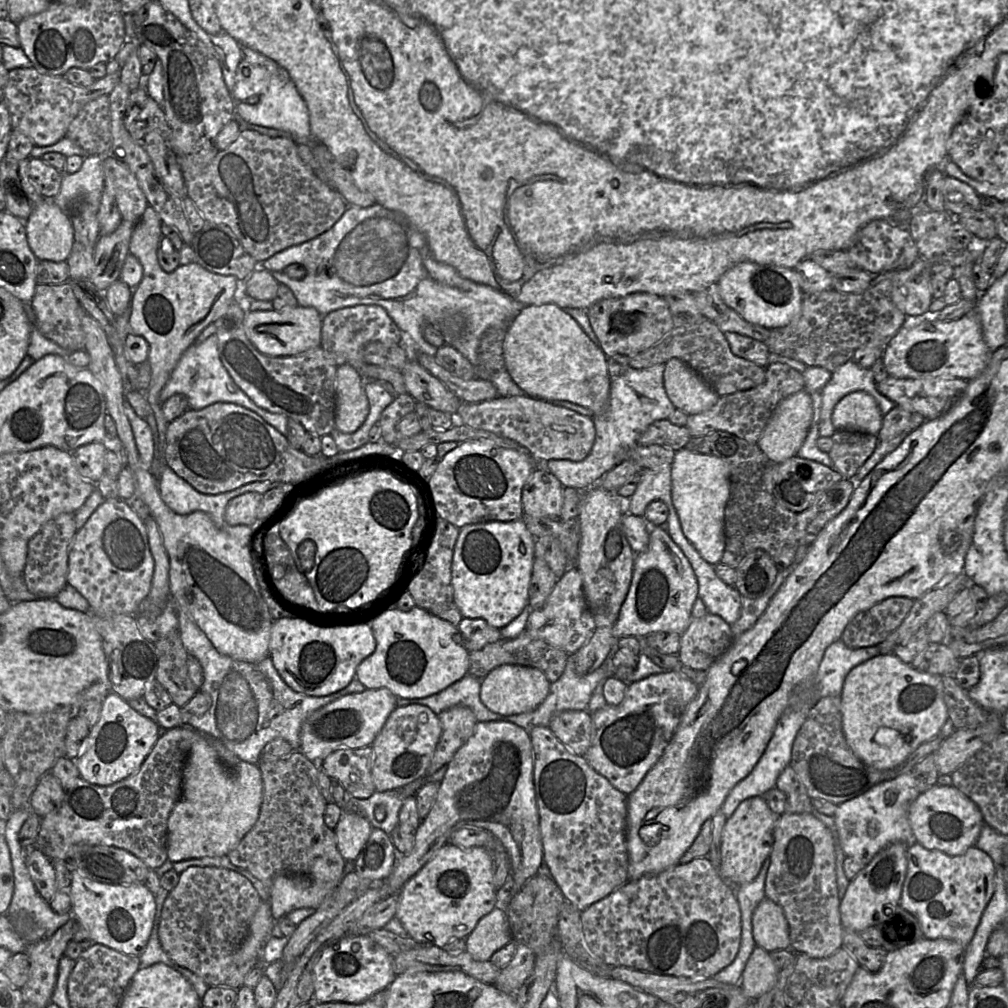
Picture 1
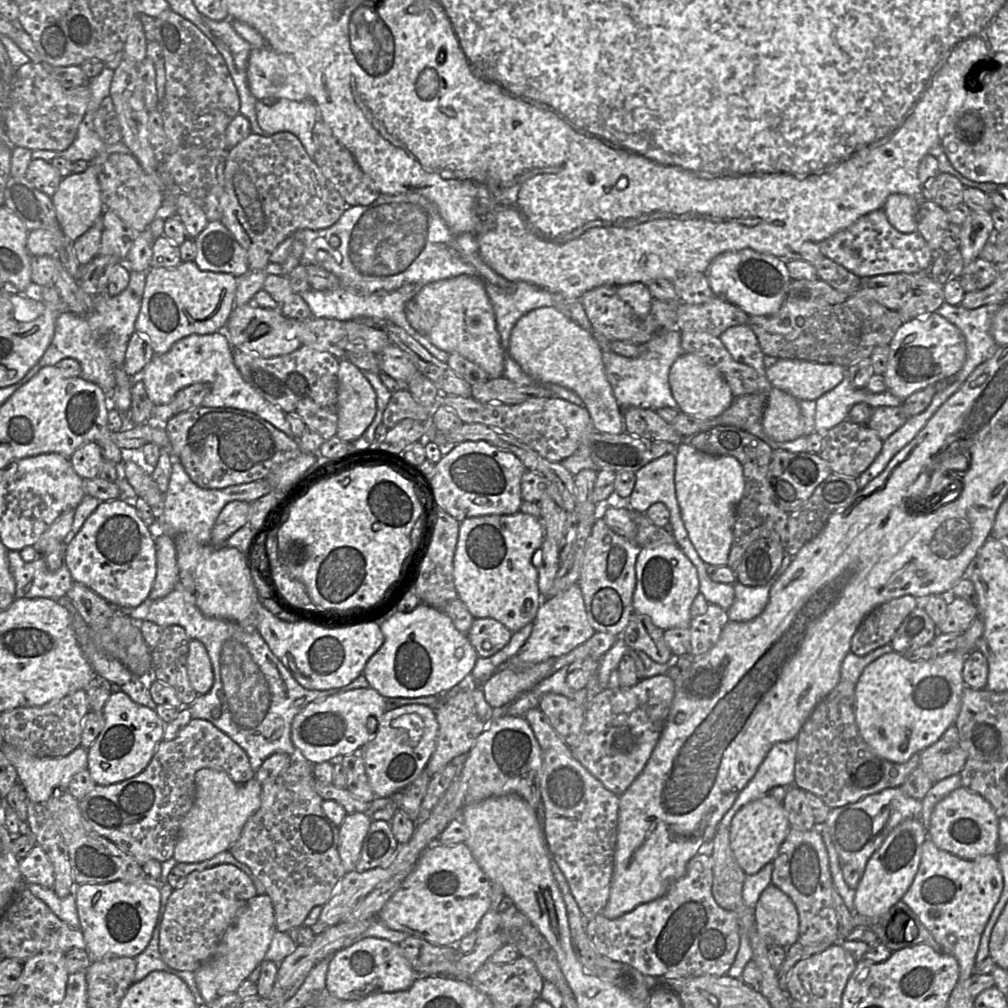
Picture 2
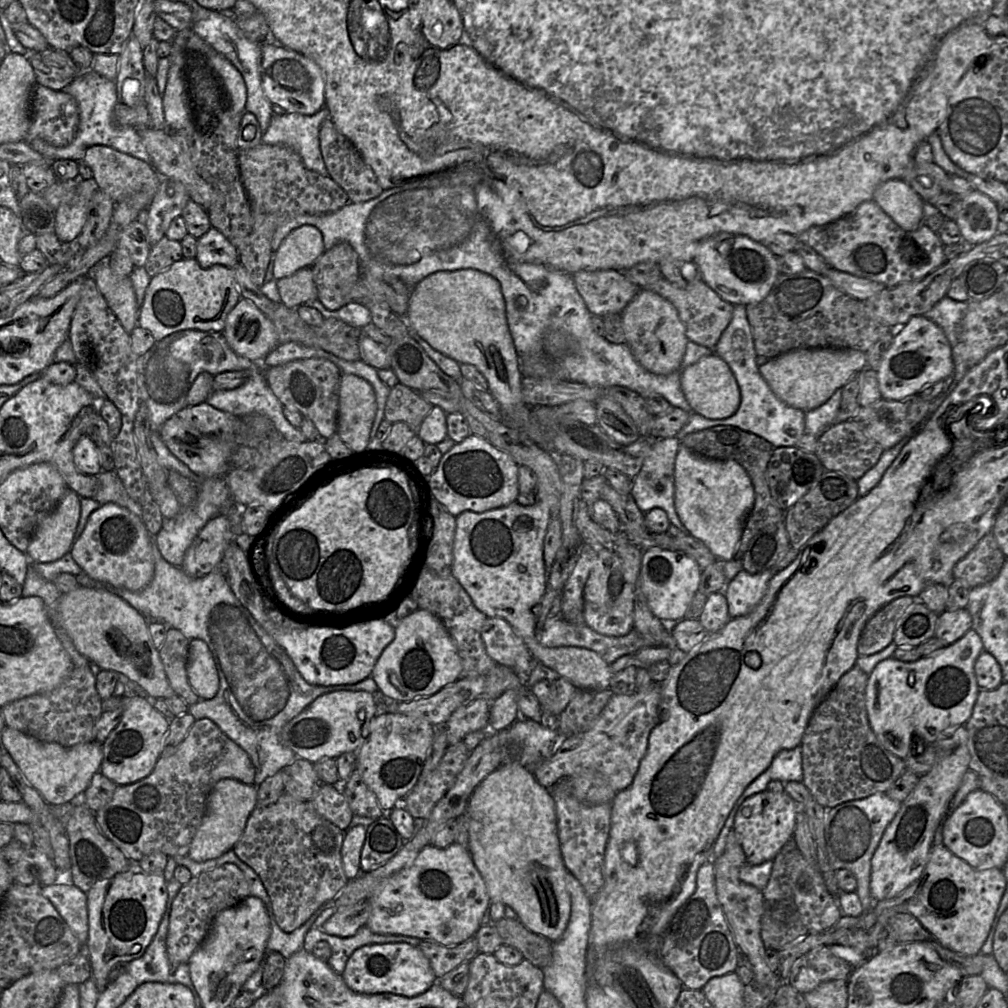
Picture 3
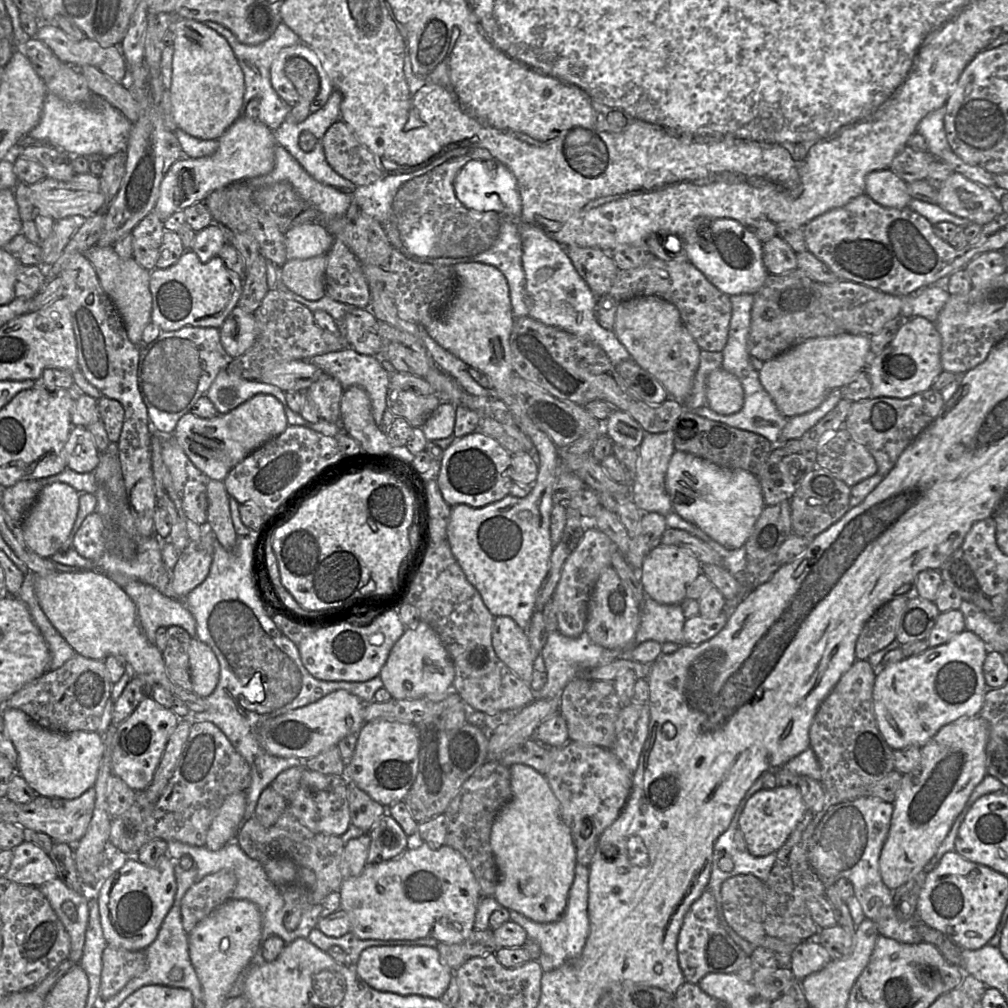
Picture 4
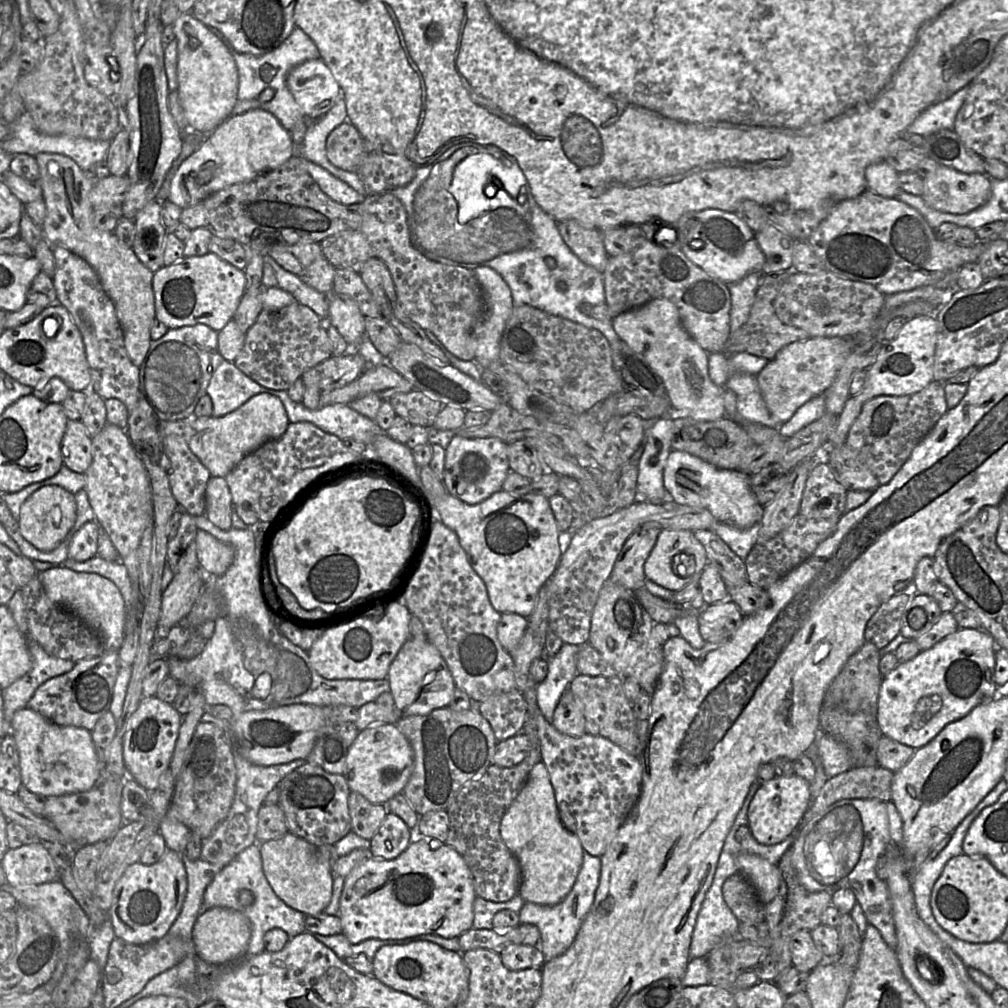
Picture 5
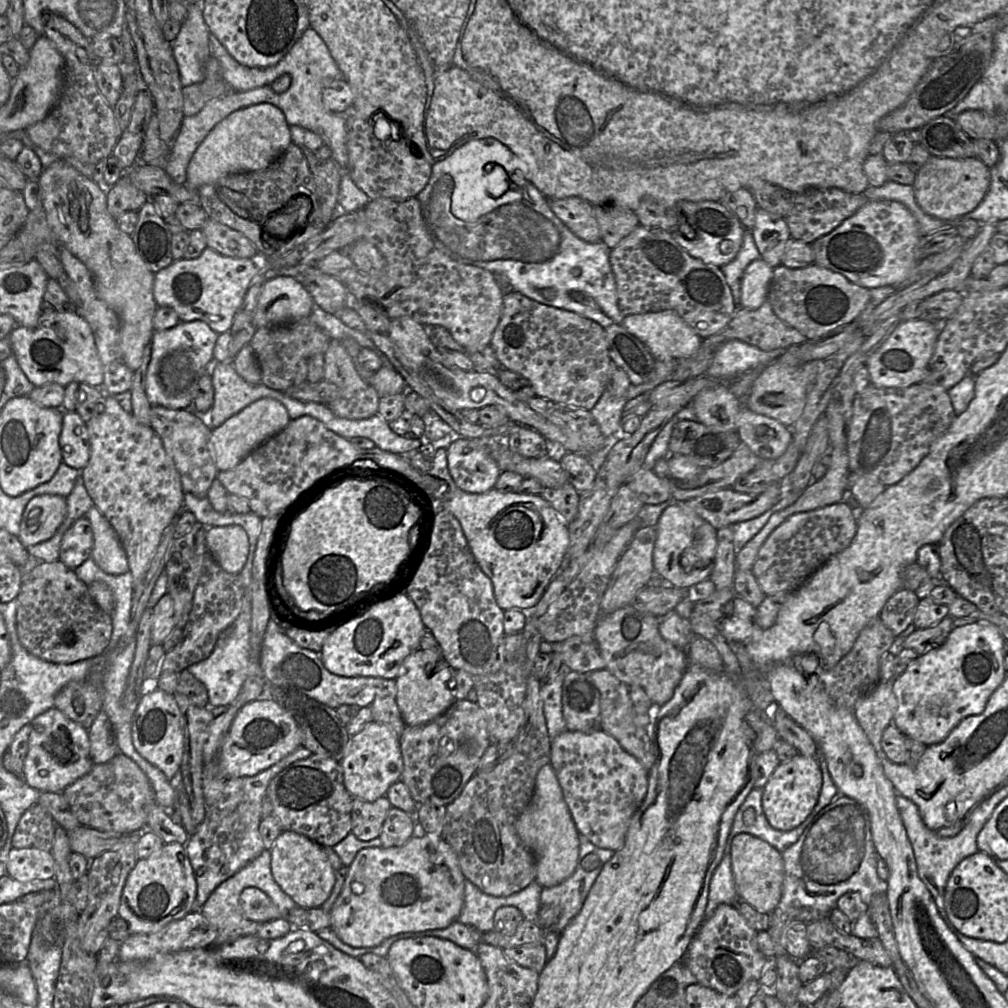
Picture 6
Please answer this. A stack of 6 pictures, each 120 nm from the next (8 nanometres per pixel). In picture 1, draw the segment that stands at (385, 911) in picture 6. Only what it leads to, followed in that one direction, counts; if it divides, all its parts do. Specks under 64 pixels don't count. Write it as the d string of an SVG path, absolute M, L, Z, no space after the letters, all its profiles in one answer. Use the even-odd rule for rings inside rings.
M447 843L398 893L396 918L421 946L443 948L451 940L467 938L497 901L493 858L484 847L461 848Z

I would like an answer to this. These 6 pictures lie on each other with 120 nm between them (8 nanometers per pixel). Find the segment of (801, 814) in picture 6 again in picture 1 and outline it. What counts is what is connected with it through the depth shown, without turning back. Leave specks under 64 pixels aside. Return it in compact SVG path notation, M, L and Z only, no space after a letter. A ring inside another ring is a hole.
M754 796L742 801L727 818L722 831L721 862L718 868L721 877L736 888L753 881L763 862L769 857L774 842L774 830L780 815L773 812L765 797Z

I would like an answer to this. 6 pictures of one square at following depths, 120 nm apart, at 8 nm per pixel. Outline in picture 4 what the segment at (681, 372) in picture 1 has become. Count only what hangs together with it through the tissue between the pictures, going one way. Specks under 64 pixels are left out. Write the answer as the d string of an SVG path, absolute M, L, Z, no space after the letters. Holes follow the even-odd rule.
M722 367L712 371L706 385L707 406L718 414L738 412L744 403L744 392L739 379Z

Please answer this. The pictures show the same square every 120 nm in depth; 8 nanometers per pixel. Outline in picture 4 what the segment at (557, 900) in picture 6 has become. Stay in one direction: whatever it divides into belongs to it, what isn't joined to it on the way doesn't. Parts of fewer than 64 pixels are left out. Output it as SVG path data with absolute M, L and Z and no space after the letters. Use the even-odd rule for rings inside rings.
M577 864L575 868L575 878L568 894L566 909L555 922L537 923L521 913L513 910L510 912L510 921L521 926L530 939L535 940L541 949L541 955L538 961L544 972L555 970L567 962L578 959L586 944L590 933L590 922L588 917L589 904L589 866Z

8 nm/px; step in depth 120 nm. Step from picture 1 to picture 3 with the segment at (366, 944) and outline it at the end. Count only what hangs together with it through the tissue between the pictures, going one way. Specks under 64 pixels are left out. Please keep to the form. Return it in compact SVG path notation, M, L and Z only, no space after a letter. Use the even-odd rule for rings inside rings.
M408 943L370 944L355 950L342 973L345 984L360 994L392 993L415 997L438 981L429 960L416 946Z

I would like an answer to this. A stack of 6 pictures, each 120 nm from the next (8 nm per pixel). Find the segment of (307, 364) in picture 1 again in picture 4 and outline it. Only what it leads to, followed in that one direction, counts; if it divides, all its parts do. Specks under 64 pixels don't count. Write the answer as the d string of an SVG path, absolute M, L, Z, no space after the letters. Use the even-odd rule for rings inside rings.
M323 373L306 392L316 405L320 419L332 423L340 421L340 400L343 389L335 377Z

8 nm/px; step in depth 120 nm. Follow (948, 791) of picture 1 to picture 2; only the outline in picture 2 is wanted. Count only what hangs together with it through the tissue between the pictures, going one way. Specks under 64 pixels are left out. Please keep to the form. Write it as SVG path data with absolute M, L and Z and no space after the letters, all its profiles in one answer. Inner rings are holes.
M960 787L935 805L926 831L928 839L938 848L962 859L973 860L984 855L997 857L998 825L999 817L991 804L978 793Z

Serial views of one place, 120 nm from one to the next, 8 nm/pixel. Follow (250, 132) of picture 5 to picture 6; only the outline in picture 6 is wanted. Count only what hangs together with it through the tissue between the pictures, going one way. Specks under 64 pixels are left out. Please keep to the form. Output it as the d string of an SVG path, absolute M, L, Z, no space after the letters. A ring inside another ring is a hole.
M259 103L239 109L219 122L195 151L187 167L187 179L184 185L191 190L199 190L201 186L216 182L228 175L266 169L292 143L290 126L278 107L270 103Z

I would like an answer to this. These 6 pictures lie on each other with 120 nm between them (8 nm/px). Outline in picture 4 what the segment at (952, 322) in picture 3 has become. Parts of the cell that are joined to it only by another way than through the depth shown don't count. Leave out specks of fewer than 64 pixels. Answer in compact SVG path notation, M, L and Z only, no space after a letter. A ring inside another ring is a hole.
M931 285L911 294L902 296L900 319L920 316L935 323L937 317L949 300L950 293L941 287Z

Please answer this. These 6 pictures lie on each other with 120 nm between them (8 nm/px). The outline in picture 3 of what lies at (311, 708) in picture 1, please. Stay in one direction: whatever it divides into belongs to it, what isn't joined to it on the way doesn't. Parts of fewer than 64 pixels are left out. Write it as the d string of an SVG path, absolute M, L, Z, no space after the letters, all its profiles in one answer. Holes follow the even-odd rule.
M155 540L153 557L154 575L148 586L139 591L112 587L111 593L125 600L148 620L163 622L168 627L181 631L188 640L201 639L207 644L217 667L219 690L213 698L190 705L188 712L196 720L211 719L246 751L255 767L256 787L299 758L282 742L281 732L291 719L316 698L340 690L378 691L372 677L355 684L309 684L285 650L235 597L221 565L203 577L190 577L162 557Z

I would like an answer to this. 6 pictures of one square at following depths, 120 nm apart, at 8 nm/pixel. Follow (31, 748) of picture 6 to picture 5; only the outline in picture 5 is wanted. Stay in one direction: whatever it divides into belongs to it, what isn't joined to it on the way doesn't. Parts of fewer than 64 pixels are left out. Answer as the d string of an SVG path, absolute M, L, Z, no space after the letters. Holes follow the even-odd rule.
M27 707L15 712L10 726L19 752L21 781L27 789L47 797L92 788L103 765L98 760L89 730L58 725Z

